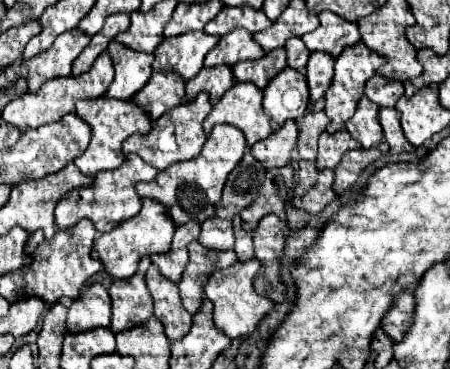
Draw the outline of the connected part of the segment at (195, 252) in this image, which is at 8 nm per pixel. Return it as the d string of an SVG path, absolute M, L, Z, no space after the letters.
M195 240L189 244L189 258L191 260L185 268L183 280L179 282L179 290L181 290L183 306L191 314L195 314L203 302L203 288L205 288L207 278L215 270L223 270L227 266L233 266L233 262L237 262L237 256L233 250L229 250L229 252L209 250Z

